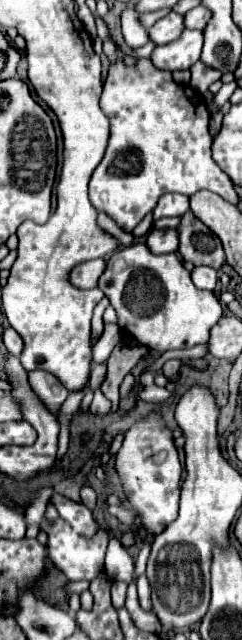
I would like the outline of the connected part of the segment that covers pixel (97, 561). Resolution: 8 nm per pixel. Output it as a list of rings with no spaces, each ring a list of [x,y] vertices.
[[[42,519],[40,521],[40,531],[44,531],[48,535],[48,557],[54,563],[54,567],[58,571],[62,571],[70,581],[92,581],[94,577],[98,577],[104,569],[104,553],[108,547],[108,539],[110,533],[106,529],[98,529],[92,537],[84,537],[80,533],[76,533],[64,519],[56,519],[56,521],[48,521]]]

